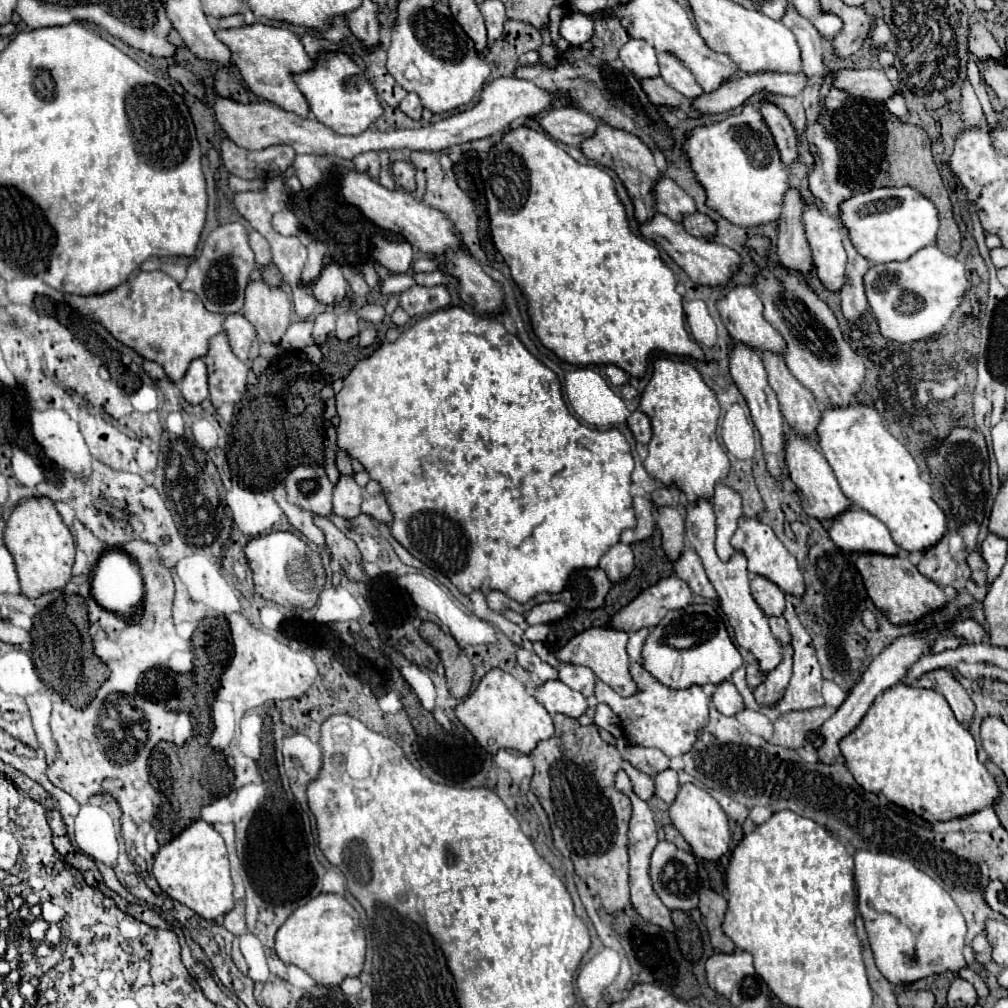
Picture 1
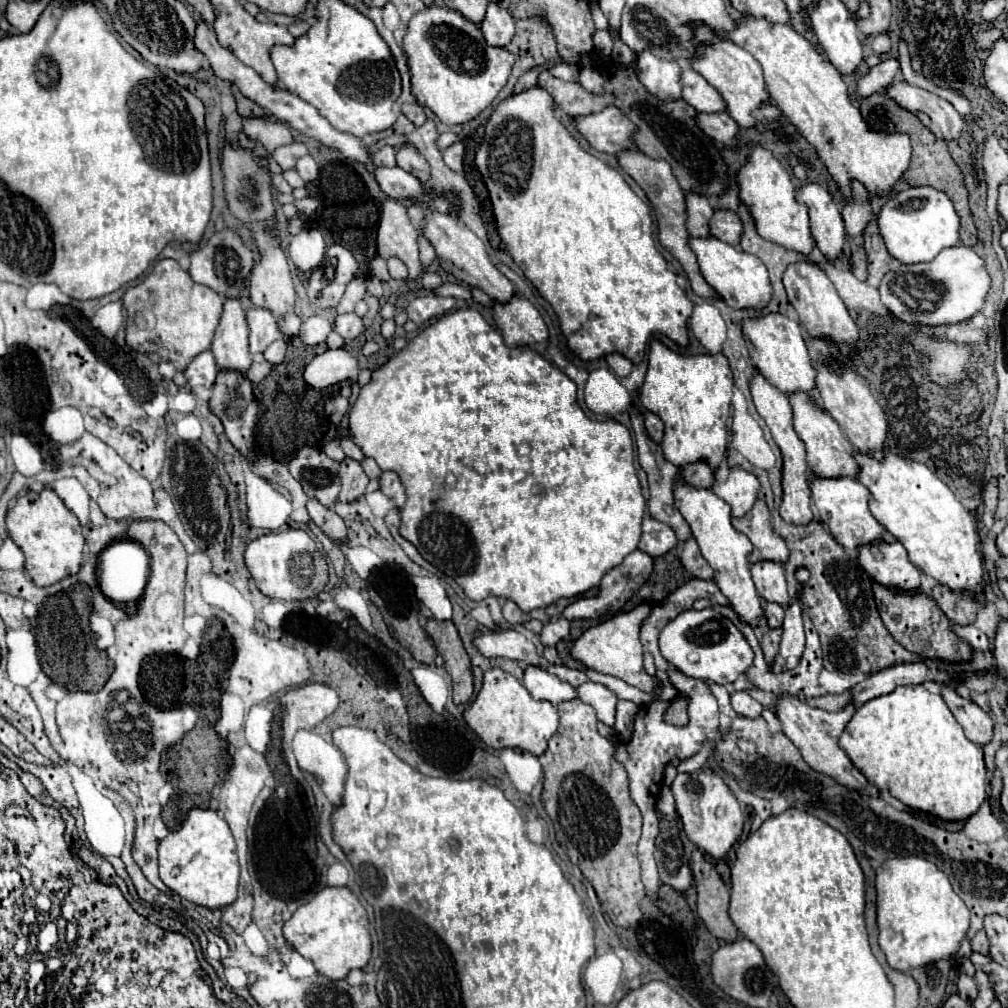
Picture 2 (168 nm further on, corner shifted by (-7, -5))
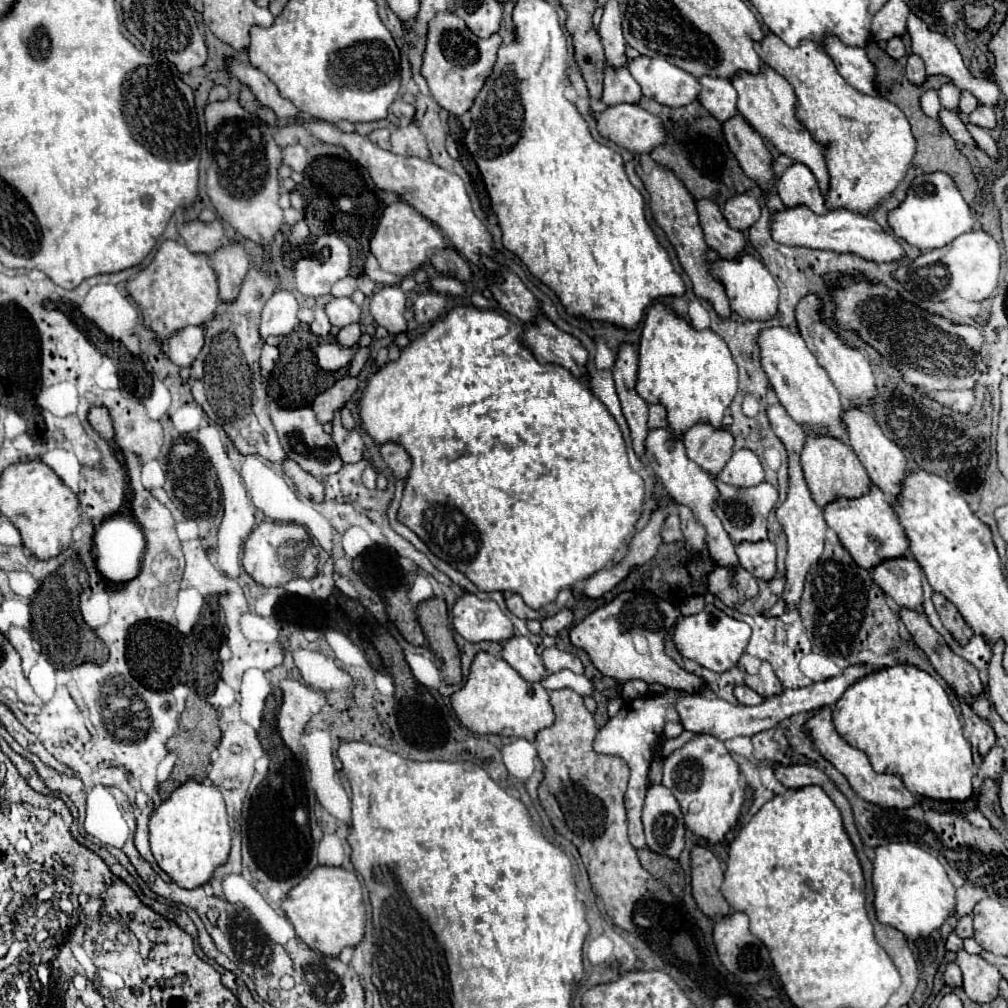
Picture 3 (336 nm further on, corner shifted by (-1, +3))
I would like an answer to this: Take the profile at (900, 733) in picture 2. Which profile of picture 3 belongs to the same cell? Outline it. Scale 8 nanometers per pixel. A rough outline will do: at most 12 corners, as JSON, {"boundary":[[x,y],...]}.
{"boundary":[[907,662],[831,714],[877,772],[933,800],[971,796],[947,692]]}

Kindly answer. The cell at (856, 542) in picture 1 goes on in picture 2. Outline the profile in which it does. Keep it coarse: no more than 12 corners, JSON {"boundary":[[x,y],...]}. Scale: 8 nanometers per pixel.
{"boundary":[[899,540],[861,544],[857,560],[885,586],[919,590]]}

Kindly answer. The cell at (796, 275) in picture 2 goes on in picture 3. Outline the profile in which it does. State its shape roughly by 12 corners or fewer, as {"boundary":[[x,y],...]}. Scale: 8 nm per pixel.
{"boundary":[[821,300],[797,306],[807,348],[841,398],[855,408],[877,400],[875,376],[821,322]]}

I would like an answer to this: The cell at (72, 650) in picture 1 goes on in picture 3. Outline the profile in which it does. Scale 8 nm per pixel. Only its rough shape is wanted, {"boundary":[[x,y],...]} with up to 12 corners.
{"boundary":[[73,556],[41,582],[33,634],[57,668],[105,662],[105,642],[85,624],[87,584]]}

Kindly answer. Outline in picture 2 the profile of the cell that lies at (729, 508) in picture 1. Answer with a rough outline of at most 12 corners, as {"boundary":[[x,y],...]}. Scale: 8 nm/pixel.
{"boundary":[[731,468],[713,492],[745,516],[757,500],[759,480]]}

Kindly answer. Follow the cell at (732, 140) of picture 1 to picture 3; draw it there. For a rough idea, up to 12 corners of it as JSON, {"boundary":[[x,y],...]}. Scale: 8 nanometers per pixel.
{"boundary":[[851,210],[777,212],[773,240],[849,252],[905,260],[873,218]]}

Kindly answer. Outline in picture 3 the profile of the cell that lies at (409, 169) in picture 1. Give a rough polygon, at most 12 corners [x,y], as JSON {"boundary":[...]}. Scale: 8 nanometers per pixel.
{"boundary":[[415,122],[391,132],[391,150],[429,158],[427,140]]}

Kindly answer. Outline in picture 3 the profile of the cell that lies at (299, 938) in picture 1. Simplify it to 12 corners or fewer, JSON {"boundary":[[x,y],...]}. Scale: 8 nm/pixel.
{"boundary":[[315,866],[283,900],[297,936],[325,956],[357,946],[357,876]]}

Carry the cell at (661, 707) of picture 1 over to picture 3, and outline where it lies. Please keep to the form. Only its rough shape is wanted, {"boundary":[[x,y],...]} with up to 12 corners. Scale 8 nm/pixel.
{"boundary":[[675,690],[625,704],[595,738],[631,770],[629,842],[645,848],[641,808],[653,744],[679,722]]}

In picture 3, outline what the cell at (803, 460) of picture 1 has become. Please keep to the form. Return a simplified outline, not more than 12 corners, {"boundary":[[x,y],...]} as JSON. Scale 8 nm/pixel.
{"boundary":[[877,486],[823,512],[853,560],[873,570],[909,552]]}

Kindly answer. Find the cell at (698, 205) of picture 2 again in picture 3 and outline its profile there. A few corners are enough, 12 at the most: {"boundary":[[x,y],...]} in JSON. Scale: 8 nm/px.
{"boundary":[[699,200],[705,242],[721,258],[737,260],[745,234],[727,224],[715,202]]}

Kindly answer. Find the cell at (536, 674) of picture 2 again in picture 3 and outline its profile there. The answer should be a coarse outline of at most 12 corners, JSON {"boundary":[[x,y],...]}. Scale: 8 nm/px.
{"boundary":[[511,636],[501,656],[525,678],[547,670],[525,636]]}

